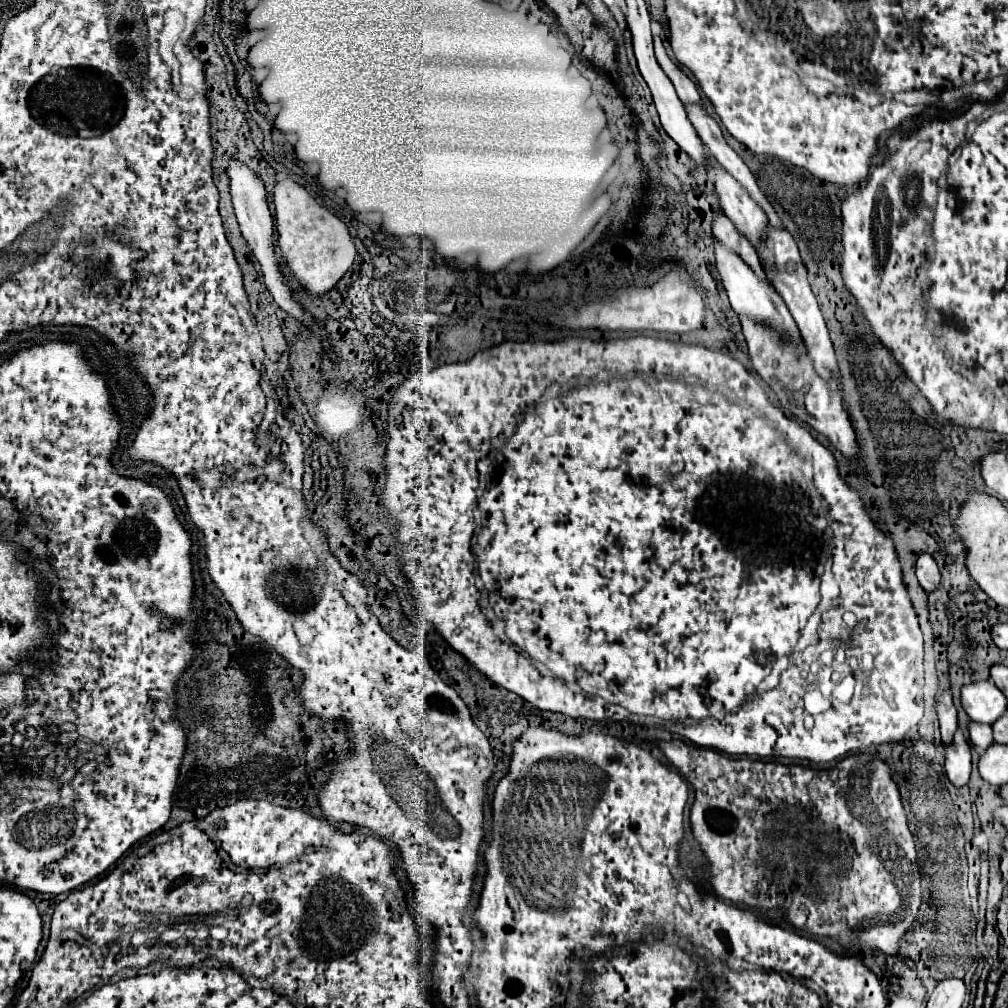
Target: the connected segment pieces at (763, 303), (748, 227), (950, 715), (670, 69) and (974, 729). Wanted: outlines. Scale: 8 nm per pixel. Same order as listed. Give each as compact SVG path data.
M713 238L713 244L715 244L715 266L721 274L721 280L723 280L723 286L729 294L729 300L731 300L731 306L737 314L747 314L751 316L753 320L763 320L765 324L769 324L771 328L779 330L779 332L785 332L789 334L793 340L799 340L799 330L797 330L797 324L795 320L791 318L783 298L775 292L775 288L771 286L769 280L761 280L753 268L743 260L739 258L739 254L735 254L733 250L729 250L727 246L723 246L717 238Z
M713 156L707 158L705 168L707 174L713 178L715 194L723 212L751 240L751 244L757 246L759 234L767 224L767 214L763 212L763 208L759 208L759 204L749 196L749 192L731 174L727 174L727 170L723 170L723 166Z
M943 692L937 698L937 716L941 724L941 744L947 746L953 740L953 734L957 730L957 710L951 702L951 692Z
M653 22L651 26L653 30L653 42L655 42L655 58L659 62L659 66L663 68L663 72L669 76L669 80L673 82L675 90L677 90L677 96L683 100L683 102L695 102L695 104L701 104L701 96L697 92L697 86L695 82L667 56L665 48L663 48L663 40L661 40L661 24L659 22Z
M969 722L969 738L973 742L973 746L981 752L989 746L989 742L993 742L993 734L991 734L991 726L987 724L979 724L979 722Z

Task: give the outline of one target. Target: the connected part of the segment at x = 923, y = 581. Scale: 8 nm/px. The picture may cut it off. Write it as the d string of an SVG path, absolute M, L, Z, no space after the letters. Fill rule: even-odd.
M921 554L917 560L917 578L925 592L933 592L941 584L941 572L937 568L937 562L929 554Z

